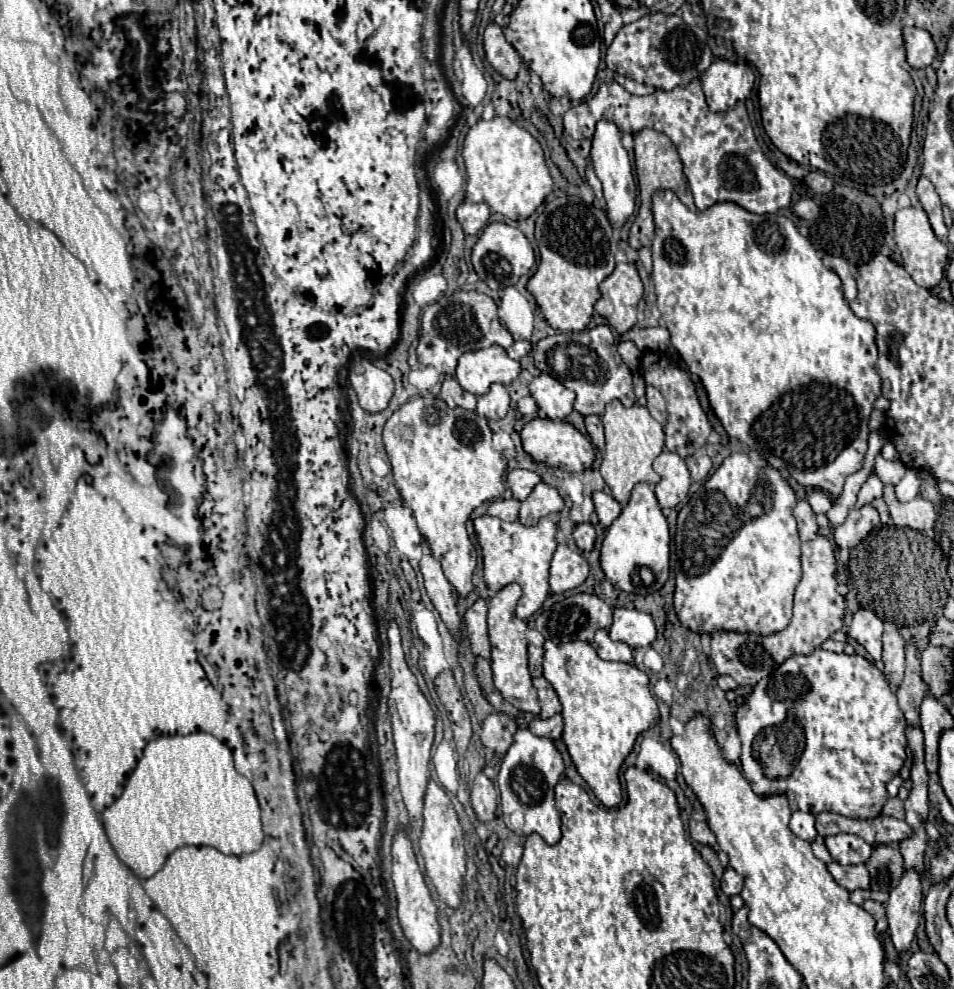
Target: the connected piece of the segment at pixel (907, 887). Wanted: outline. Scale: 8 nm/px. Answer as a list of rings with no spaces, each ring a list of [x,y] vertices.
[[[906,869],[900,883],[890,891],[886,903],[886,917],[890,923],[890,935],[896,949],[902,953],[910,947],[922,905],[922,881],[916,869]]]

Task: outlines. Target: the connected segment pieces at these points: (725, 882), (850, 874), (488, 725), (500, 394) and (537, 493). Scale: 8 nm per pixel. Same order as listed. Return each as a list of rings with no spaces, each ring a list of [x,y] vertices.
[[[726,867],[724,877],[722,877],[722,881],[720,881],[720,889],[722,889],[728,897],[732,897],[732,895],[738,895],[742,887],[744,887],[744,877],[740,877],[732,867]]]
[[[832,861],[832,863],[828,863],[828,871],[832,873],[834,881],[840,887],[848,889],[848,891],[870,887],[870,877],[868,877],[866,865],[848,865],[848,867],[844,867],[838,861]]]
[[[496,711],[492,715],[488,715],[482,723],[482,733],[480,739],[484,743],[484,747],[494,749],[496,753],[504,755],[508,751],[508,747],[514,741],[514,733],[520,729],[518,721],[514,715]]]
[[[492,385],[488,395],[478,397],[478,407],[476,413],[486,419],[504,419],[510,407],[510,397],[504,385]]]
[[[538,483],[534,487],[534,491],[530,493],[530,497],[522,501],[520,523],[522,525],[536,525],[536,521],[540,521],[542,517],[546,517],[550,513],[560,513],[562,507],[564,507],[564,501],[562,501],[560,493],[556,491],[556,487],[546,485],[546,483]]]

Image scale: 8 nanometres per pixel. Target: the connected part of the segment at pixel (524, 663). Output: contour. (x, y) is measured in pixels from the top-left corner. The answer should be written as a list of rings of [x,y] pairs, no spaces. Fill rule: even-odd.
[[[512,583],[500,589],[490,601],[488,601],[488,635],[492,643],[492,671],[494,671],[494,685],[504,695],[506,701],[510,701],[520,711],[538,715],[540,713],[540,701],[536,697],[536,689],[532,685],[532,677],[528,671],[528,643],[526,643],[526,623],[516,617],[516,601],[522,597],[520,585]]]

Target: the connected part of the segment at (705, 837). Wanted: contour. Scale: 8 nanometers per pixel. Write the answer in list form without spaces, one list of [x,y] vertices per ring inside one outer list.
[[[690,821],[690,837],[698,843],[704,843],[704,845],[710,845],[710,847],[716,847],[716,837],[714,833],[708,829],[708,823],[706,821]]]

